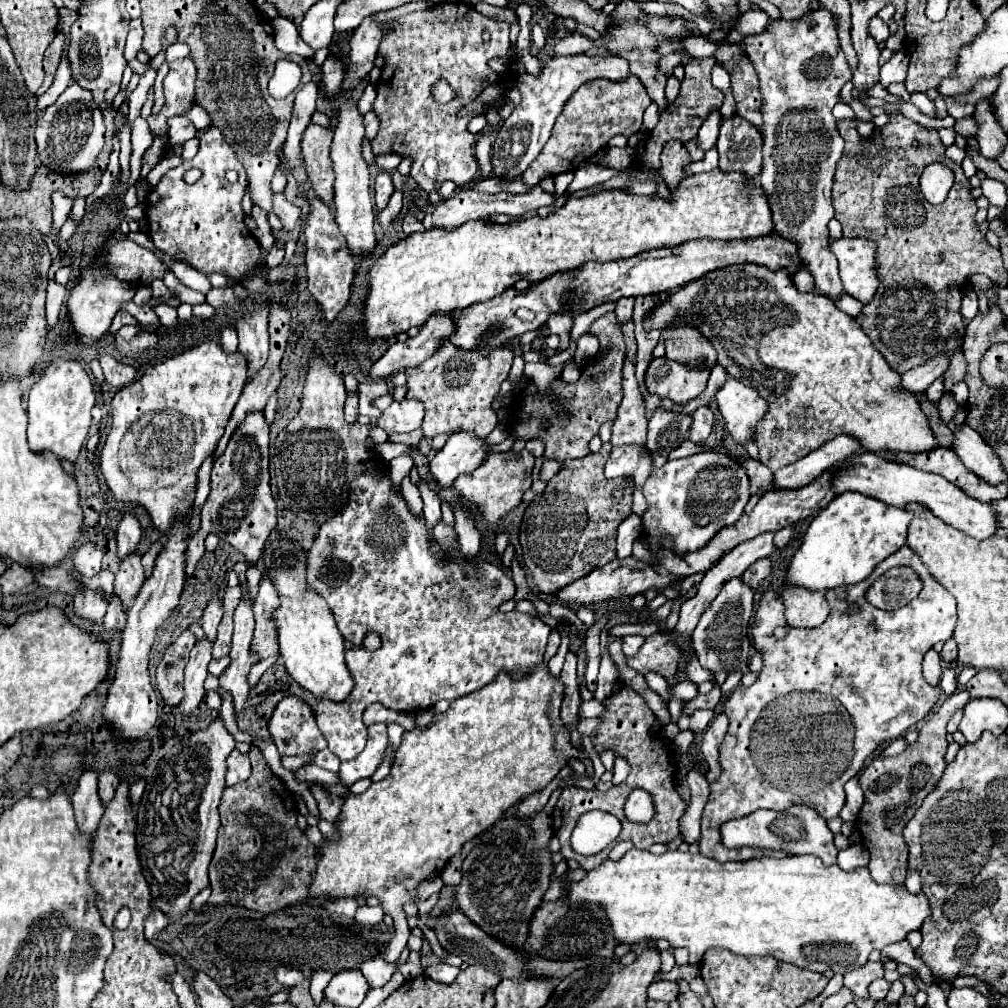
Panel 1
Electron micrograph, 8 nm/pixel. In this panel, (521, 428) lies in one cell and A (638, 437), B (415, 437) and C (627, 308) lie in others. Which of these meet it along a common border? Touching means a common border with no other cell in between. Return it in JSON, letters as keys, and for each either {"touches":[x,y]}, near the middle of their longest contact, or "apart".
{"A":{"touches":[621,388]},"B":"apart","C":{"touches":[616,318]}}

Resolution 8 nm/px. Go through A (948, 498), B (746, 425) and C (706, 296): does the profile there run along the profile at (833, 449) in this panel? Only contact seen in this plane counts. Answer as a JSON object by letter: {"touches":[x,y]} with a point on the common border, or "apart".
{"A":{"touches":[847,458]},"B":"apart","C":{"touches":[820,445]}}

